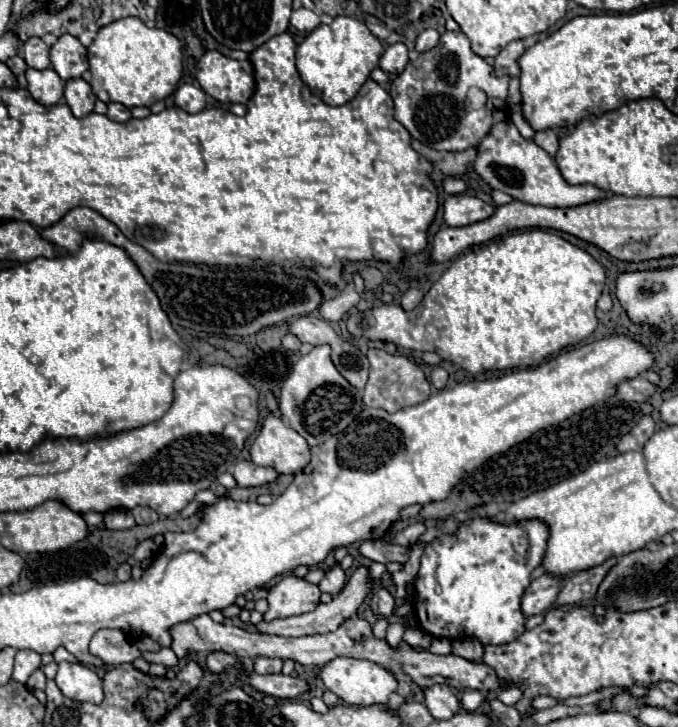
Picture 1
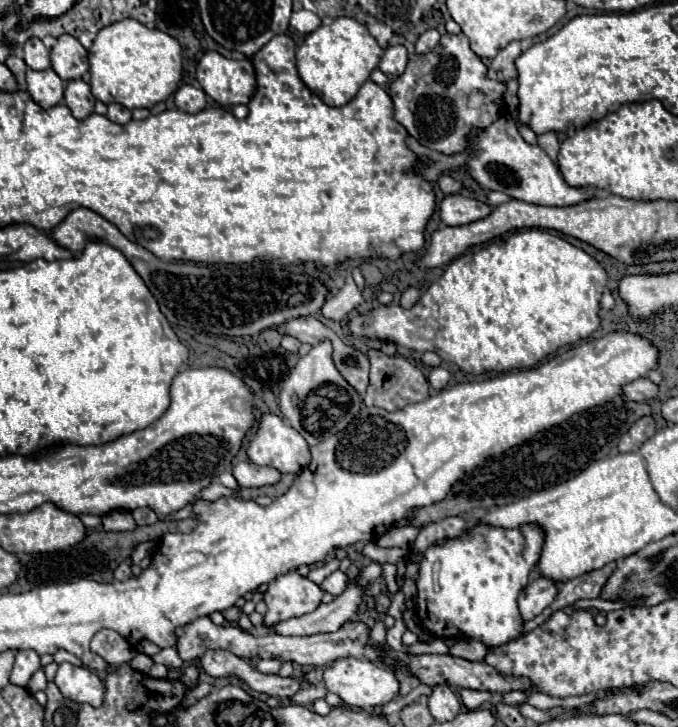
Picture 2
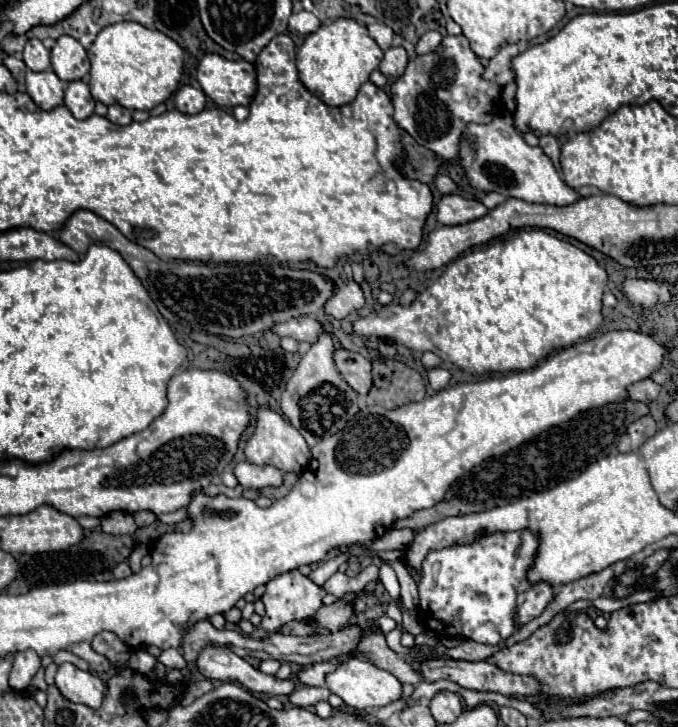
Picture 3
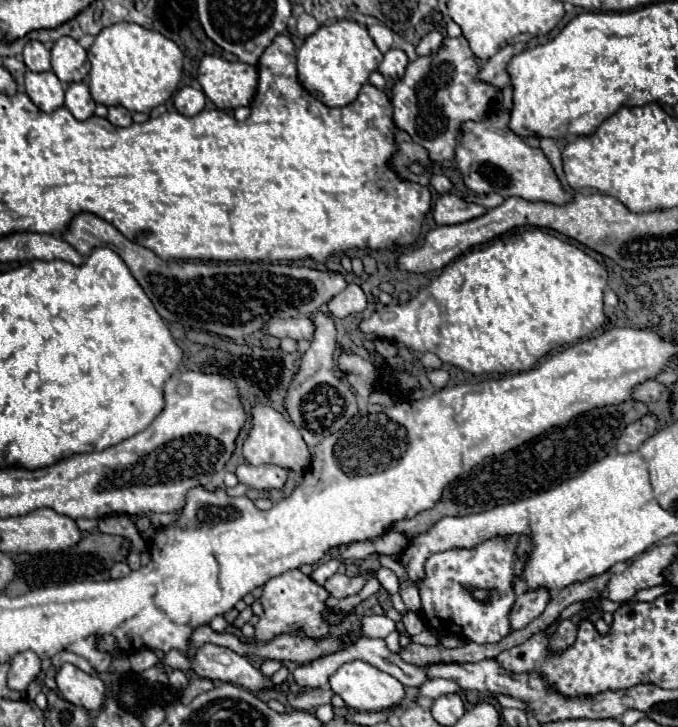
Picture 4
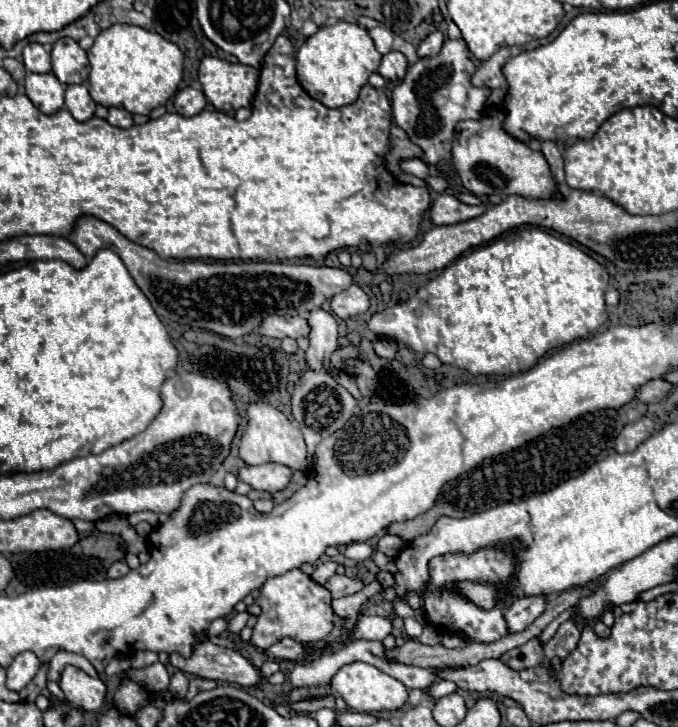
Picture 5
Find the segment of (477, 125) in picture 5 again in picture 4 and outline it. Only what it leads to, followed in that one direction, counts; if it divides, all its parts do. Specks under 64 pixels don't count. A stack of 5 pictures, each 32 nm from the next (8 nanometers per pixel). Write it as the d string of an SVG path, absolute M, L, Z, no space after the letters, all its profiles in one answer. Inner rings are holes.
M508 114L490 116L482 122L464 122L460 126L454 158L466 188L476 194L496 192L504 198L520 196L524 200L544 200L554 204L562 204L572 198L572 192L562 188L542 150L530 148L508 128Z

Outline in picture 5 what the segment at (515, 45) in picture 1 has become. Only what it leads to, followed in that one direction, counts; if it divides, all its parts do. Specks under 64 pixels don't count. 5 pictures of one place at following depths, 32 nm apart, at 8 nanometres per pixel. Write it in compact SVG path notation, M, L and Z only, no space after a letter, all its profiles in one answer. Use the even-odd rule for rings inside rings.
M500 48L494 56L490 56L486 62L482 62L476 68L476 72L472 74L470 82L474 86L478 86L478 88L490 88L490 90L502 88L504 90L506 88L506 80L502 76L502 66L504 66L504 62L508 60L510 54L512 54L510 48Z

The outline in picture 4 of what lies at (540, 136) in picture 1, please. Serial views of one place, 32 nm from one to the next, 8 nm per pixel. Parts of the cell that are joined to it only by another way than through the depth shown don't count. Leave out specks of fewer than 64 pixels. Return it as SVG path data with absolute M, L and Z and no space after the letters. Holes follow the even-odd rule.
M542 138L542 140L540 140L540 148L542 148L542 152L546 154L546 158L550 160L554 172L558 174L558 168L562 168L562 154L560 154L558 142L552 140L552 138Z

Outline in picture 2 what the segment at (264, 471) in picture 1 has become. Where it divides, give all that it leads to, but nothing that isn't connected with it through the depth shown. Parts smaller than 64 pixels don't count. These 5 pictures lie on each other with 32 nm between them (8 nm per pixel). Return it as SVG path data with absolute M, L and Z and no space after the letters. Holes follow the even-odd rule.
M238 462L232 468L234 478L238 480L238 486L242 488L260 488L268 484L278 484L282 474L272 466L256 466L252 462Z

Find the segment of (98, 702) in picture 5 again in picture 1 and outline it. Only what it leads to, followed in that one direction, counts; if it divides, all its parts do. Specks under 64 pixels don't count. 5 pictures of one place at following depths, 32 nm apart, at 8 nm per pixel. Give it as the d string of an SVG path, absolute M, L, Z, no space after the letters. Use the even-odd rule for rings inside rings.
M60 662L54 680L66 698L78 702L90 702L90 704L100 704L104 698L102 680L98 678L96 672L92 672L84 664Z

